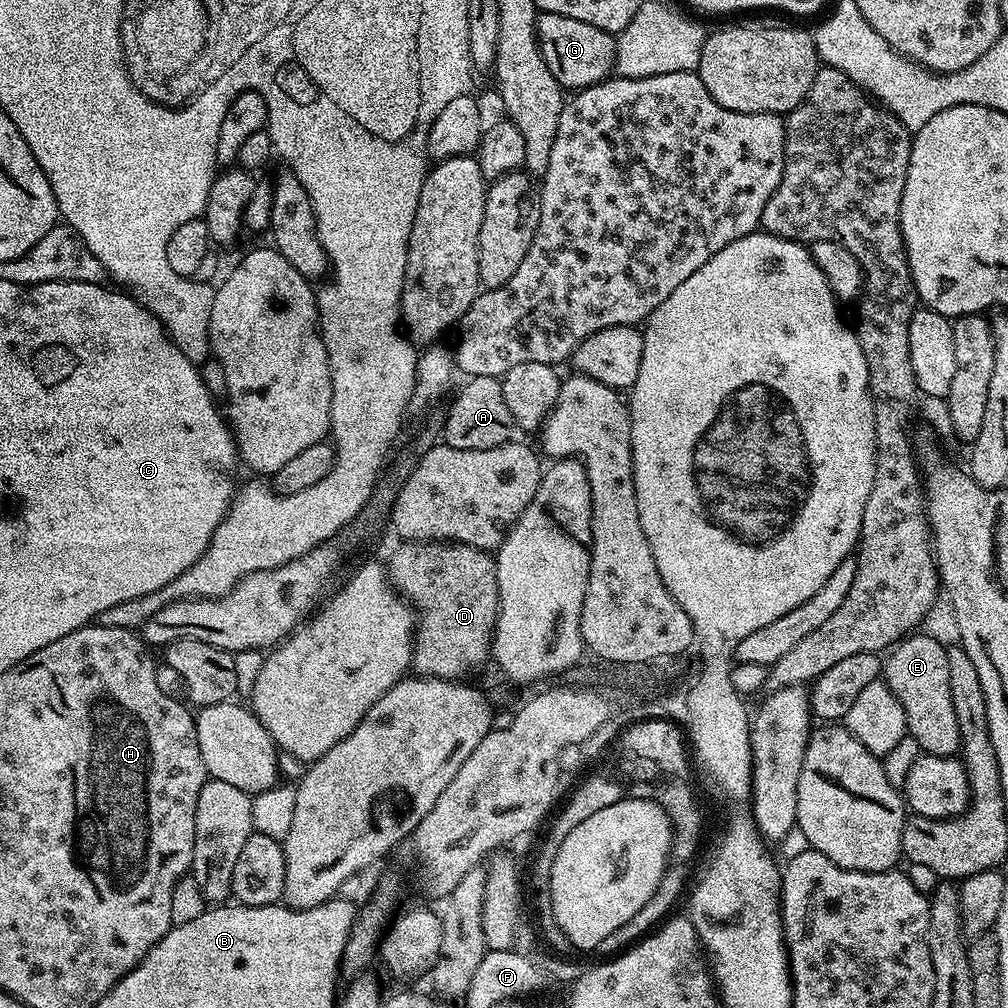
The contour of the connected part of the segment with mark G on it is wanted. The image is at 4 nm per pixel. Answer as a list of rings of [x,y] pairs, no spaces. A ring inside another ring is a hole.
[[[540,12],[536,18],[536,37],[540,40],[542,58],[546,58],[546,66],[550,66],[550,74],[554,74],[554,78],[565,90],[588,88],[591,84],[598,84],[613,75],[617,42],[617,37],[613,33],[598,30],[598,26],[590,26],[590,22],[578,22],[578,18],[566,18],[566,14]]]

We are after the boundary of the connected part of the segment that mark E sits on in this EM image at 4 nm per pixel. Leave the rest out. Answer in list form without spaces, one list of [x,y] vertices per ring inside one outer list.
[[[920,635],[905,636],[883,657],[882,679],[894,690],[894,698],[902,702],[907,735],[915,738],[920,749],[929,756],[956,756],[960,750],[960,735],[958,718],[954,718],[954,702],[950,702],[948,648],[932,636]]]

